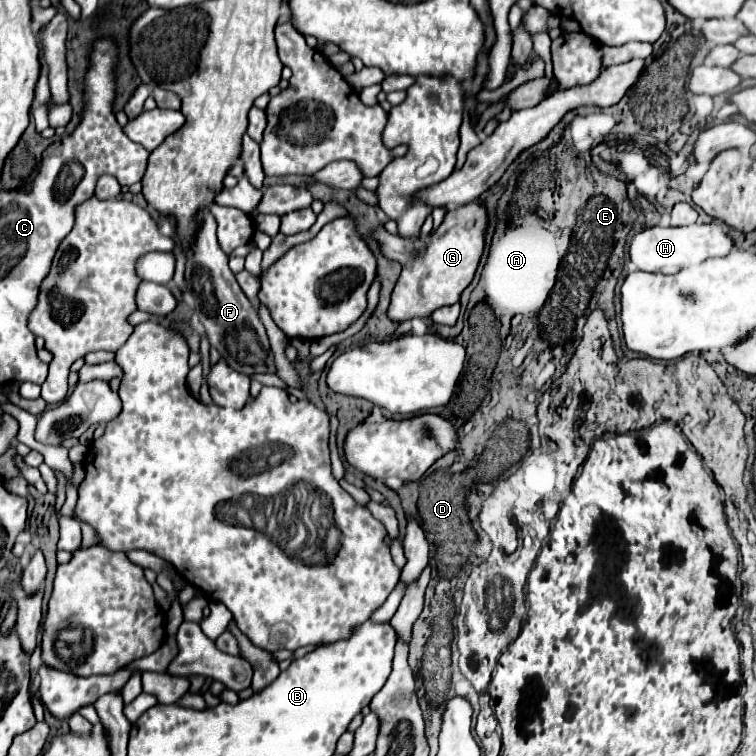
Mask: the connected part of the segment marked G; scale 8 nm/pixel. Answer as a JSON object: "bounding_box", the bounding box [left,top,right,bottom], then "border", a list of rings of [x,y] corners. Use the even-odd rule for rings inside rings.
{"bounding_box":[373,201,487,323],"border":[[[471,201],[457,209],[449,209],[439,229],[423,239],[401,239],[387,233],[383,227],[377,227],[373,231],[373,239],[377,241],[381,255],[403,265],[403,273],[393,289],[393,305],[389,317],[397,323],[403,323],[413,317],[429,317],[435,309],[457,303],[463,289],[471,283],[477,271],[485,247],[485,233],[487,211],[485,203],[481,201]]]}

